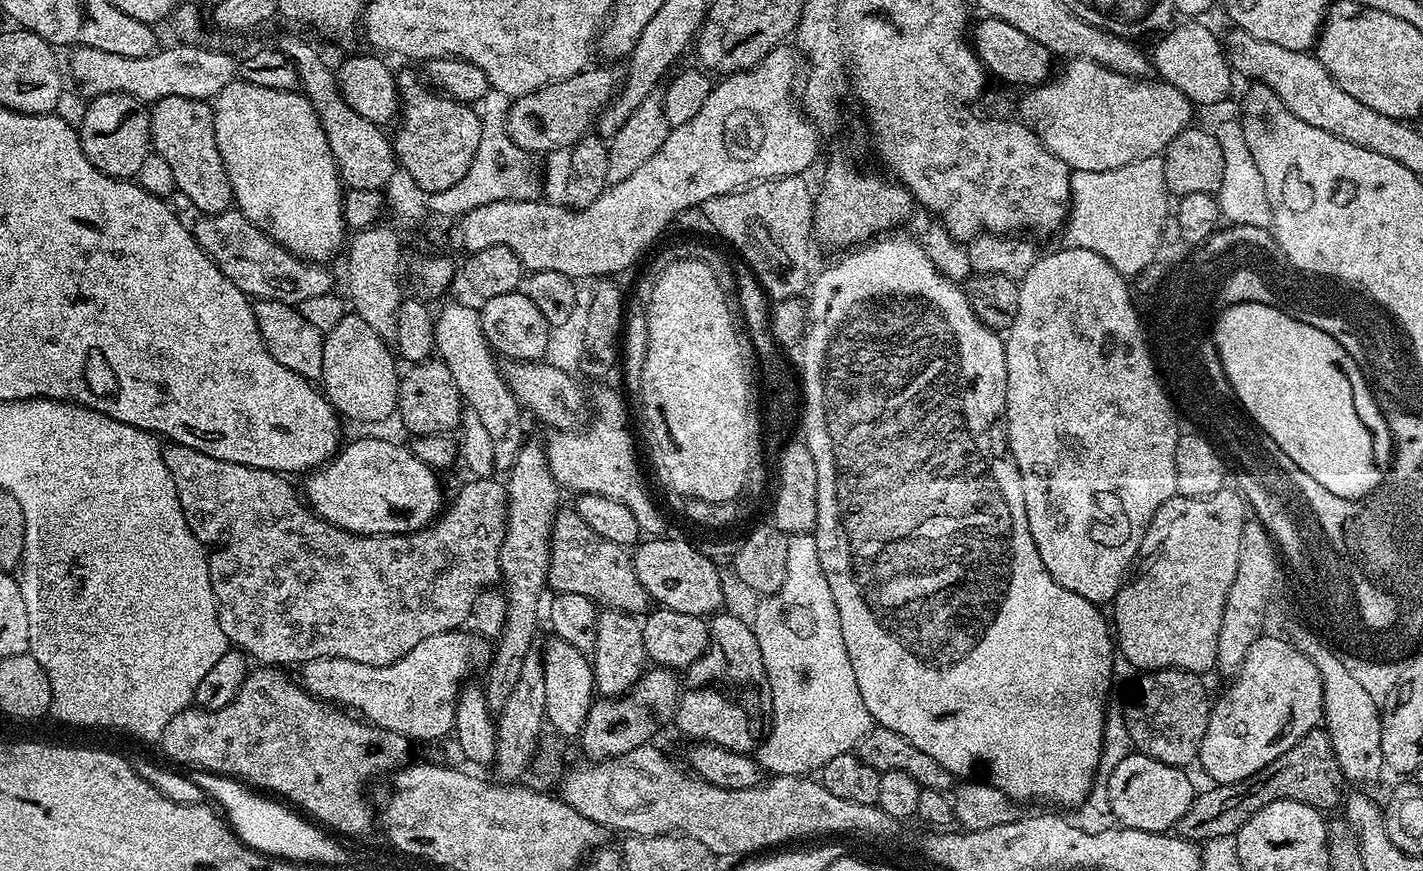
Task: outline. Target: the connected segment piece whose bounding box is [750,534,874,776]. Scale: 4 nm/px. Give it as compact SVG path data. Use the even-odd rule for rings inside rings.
M815 535L788 536L786 582L782 582L780 592L761 599L759 603L756 617L751 617L750 623L758 638L758 650L762 650L762 662L766 666L766 678L772 691L772 715L770 731L760 741L754 755L761 769L772 776L808 776L823 769L830 758L853 751L874 726L870 710L866 710L862 702L858 678L854 678L854 666L850 666L850 658L846 654L846 642L842 642L838 606L834 606L830 582L826 582L826 574L822 574L822 562L818 562Z

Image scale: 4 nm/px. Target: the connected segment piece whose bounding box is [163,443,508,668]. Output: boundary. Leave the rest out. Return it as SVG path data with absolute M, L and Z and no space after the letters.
M169 443L163 453L166 470L170 470L170 478L174 478L174 486L178 490L182 514L186 518L188 529L208 553L210 586L216 599L218 626L222 626L222 634L226 634L229 645L235 646L253 661L260 660L256 662L261 665L302 666L306 662L322 658L346 658L350 662L362 662L375 668L398 662L398 658L410 654L410 650L414 650L414 646L422 642L422 638L459 629L463 625L460 623L463 620L465 623L471 617L474 598L478 598L480 592L491 589L495 580L497 582L501 579L499 550L507 532L508 489L501 481L499 484L496 478L469 479L469 484L461 486L460 493L456 496L456 504L449 503L443 515L433 520L426 528L398 536L355 536L353 532L336 528L316 515L302 499L301 493L300 496L296 493L296 488L288 481L291 479L287 475L255 468L249 464L231 464L225 460L215 460L210 458L210 454L202 454L185 444Z

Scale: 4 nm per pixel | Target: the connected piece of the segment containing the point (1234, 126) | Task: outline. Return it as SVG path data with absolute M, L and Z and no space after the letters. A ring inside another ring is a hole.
M1239 119L1224 120L1220 125L1215 125L1214 131L1218 138L1218 146L1222 146L1222 162L1224 163L1222 186L1218 193L1221 217L1232 226L1271 229L1272 211L1270 198L1266 198L1266 182L1250 154L1250 146L1246 142L1246 134L1242 130Z

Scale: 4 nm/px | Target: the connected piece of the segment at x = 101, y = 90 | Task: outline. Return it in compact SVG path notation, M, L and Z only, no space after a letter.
M184 42L181 48L157 50L146 58L122 58L122 54L106 54L106 50L73 47L72 76L80 83L85 97L105 96L120 92L145 102L162 98L194 98L211 101L238 76L238 60L228 52L215 52L212 48L195 48L192 42Z

